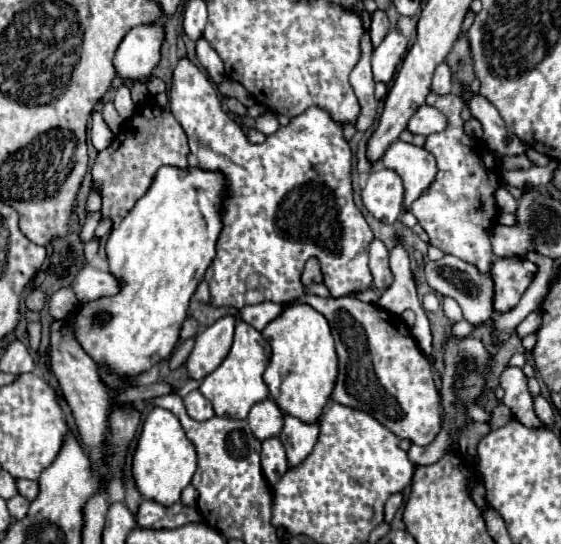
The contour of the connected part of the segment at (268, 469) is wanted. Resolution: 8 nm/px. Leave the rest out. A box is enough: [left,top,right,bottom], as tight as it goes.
[261,438,287,486]

